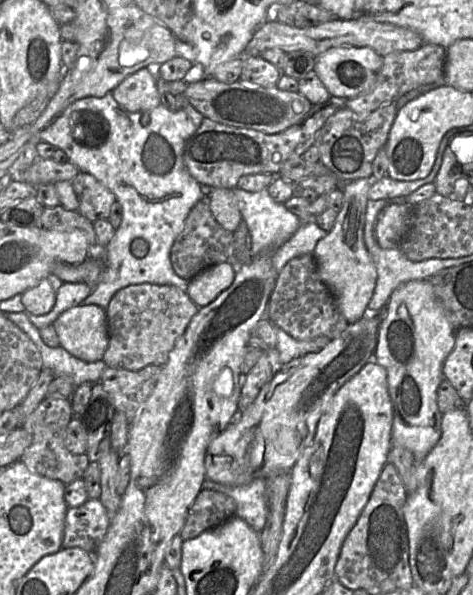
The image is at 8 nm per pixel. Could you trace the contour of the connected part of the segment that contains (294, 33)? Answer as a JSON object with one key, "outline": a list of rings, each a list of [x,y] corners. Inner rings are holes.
{"outline":[[[272,16],[255,30],[245,50],[250,55],[260,55],[261,52],[270,48],[279,48],[286,53],[303,50],[316,57],[333,47],[367,46],[383,57],[395,51],[415,50],[423,44],[422,37],[416,31],[373,19],[335,18],[315,26],[298,28],[282,23]]]}

